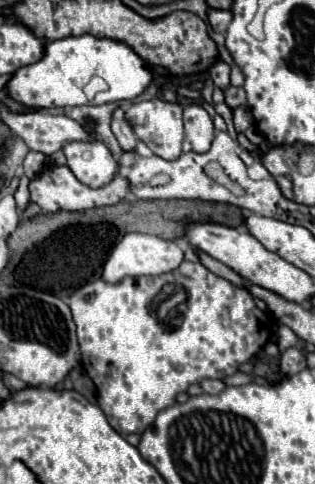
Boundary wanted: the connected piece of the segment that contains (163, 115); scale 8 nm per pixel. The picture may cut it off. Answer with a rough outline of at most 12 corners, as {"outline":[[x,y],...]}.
{"outline":[[137,101],[125,119],[155,155],[173,161],[184,140],[183,106]]}

